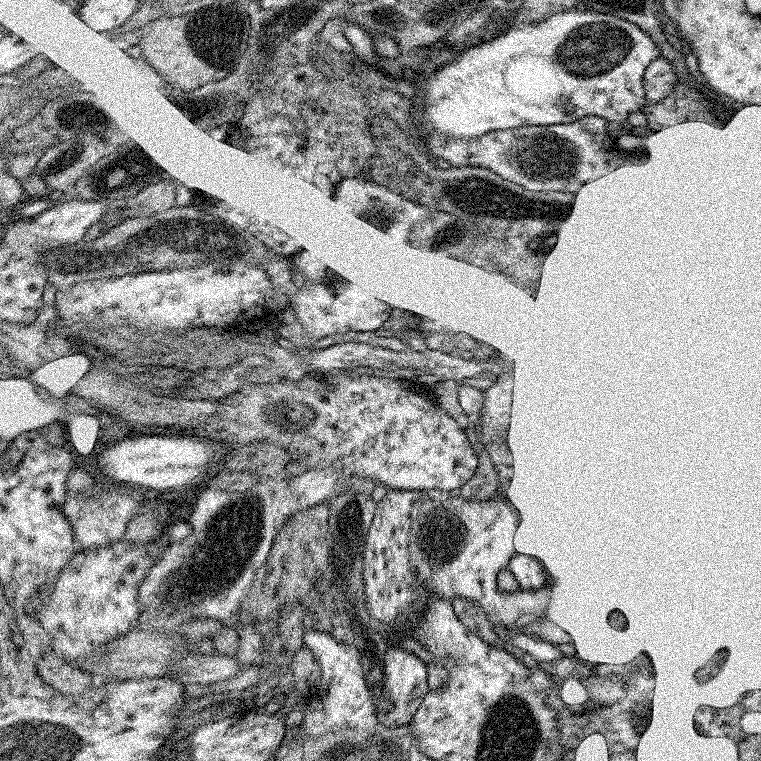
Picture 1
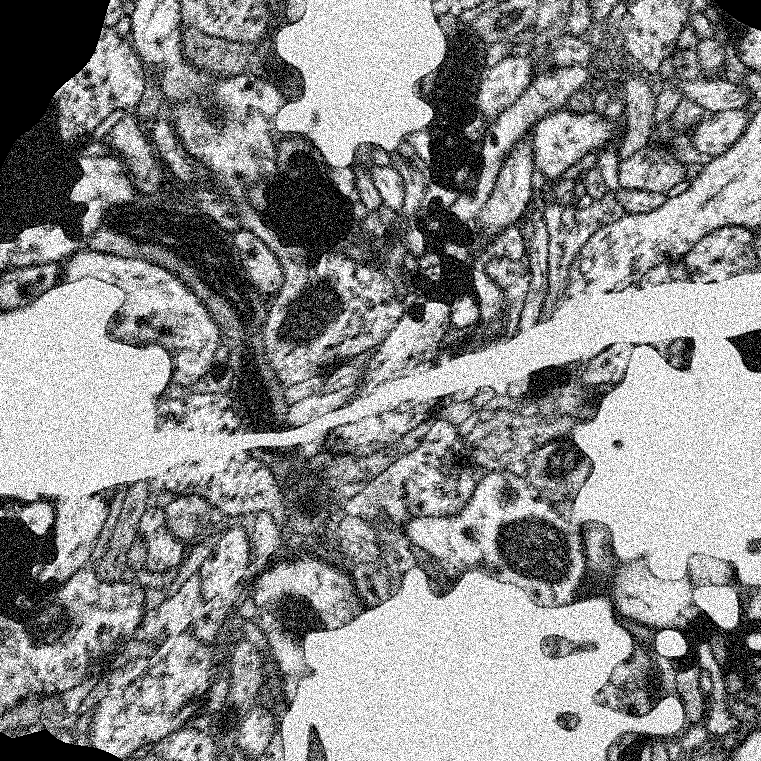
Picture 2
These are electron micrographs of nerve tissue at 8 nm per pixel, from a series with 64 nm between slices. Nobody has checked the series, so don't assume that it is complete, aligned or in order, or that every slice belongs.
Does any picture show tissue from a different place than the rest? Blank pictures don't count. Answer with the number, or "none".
none

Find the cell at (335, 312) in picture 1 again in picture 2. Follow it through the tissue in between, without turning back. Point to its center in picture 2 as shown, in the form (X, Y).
(521, 541)

